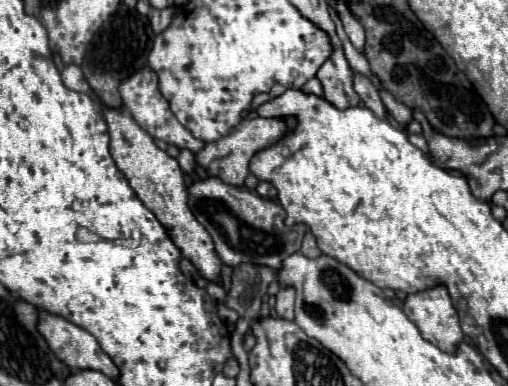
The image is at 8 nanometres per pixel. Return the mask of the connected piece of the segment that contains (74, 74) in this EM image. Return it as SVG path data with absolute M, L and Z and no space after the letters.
M75 64L65 66L65 68L63 68L63 72L61 72L61 78L63 78L63 84L65 84L69 90L91 94L91 88L87 86L87 82L85 82L83 72L81 72L81 68L79 68L79 66L75 66Z

